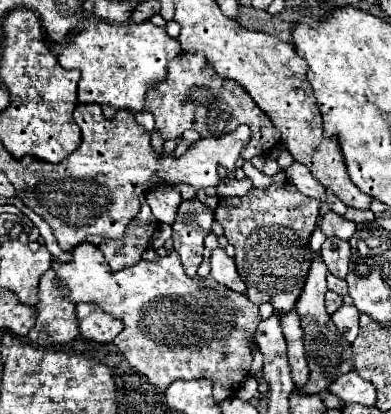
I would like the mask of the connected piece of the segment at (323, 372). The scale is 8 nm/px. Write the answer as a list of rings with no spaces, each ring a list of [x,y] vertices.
[[[312,254],[312,264],[310,264],[310,272],[304,284],[304,290],[296,302],[296,314],[302,320],[302,330],[304,330],[304,346],[306,346],[306,360],[308,360],[308,368],[310,368],[310,380],[308,384],[300,390],[304,394],[320,394],[326,392],[330,382],[334,382],[334,378],[346,374],[352,370],[352,344],[342,336],[342,332],[334,326],[332,318],[326,312],[324,306],[324,294],[326,294],[326,264],[322,262],[322,258],[318,258],[318,254]]]

